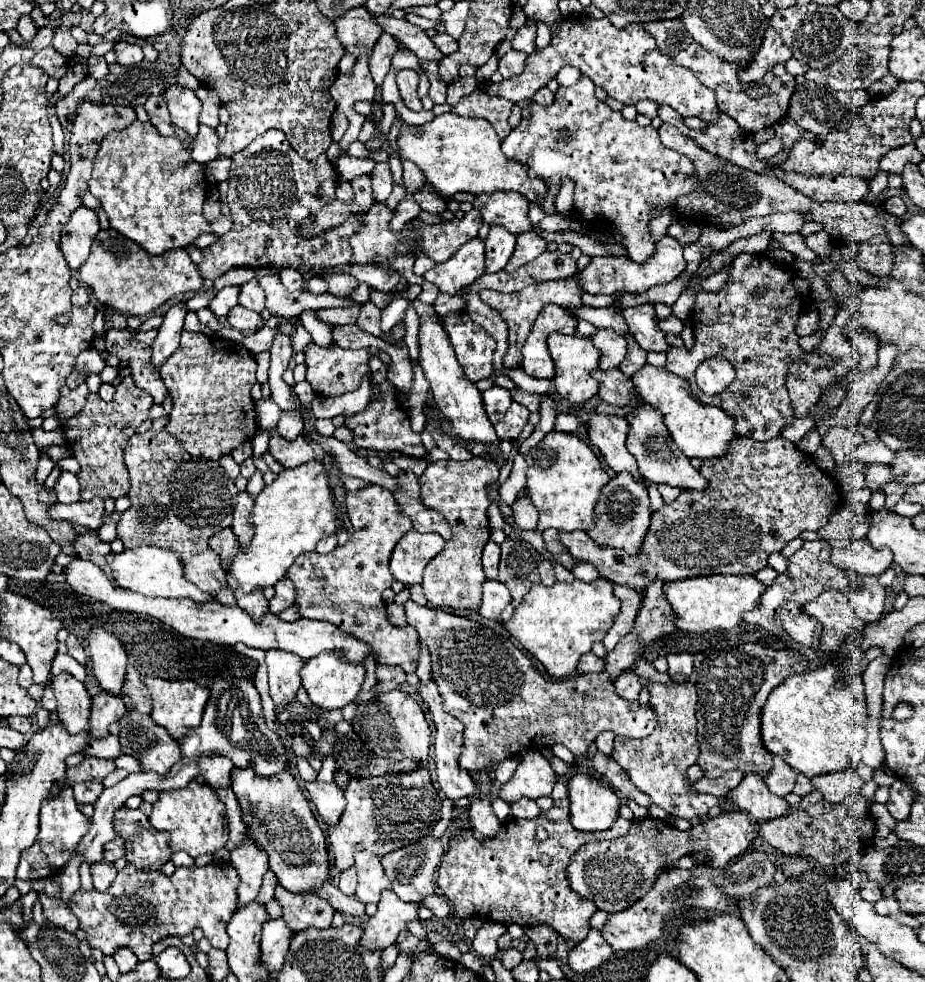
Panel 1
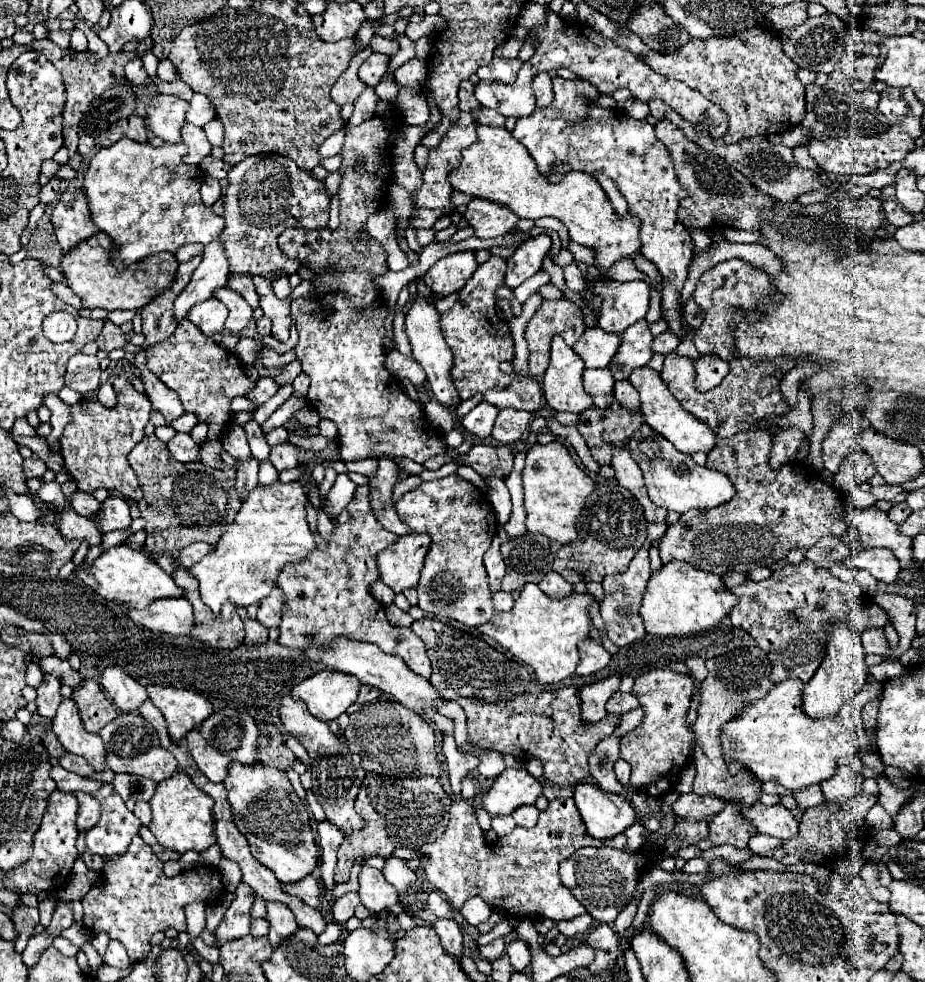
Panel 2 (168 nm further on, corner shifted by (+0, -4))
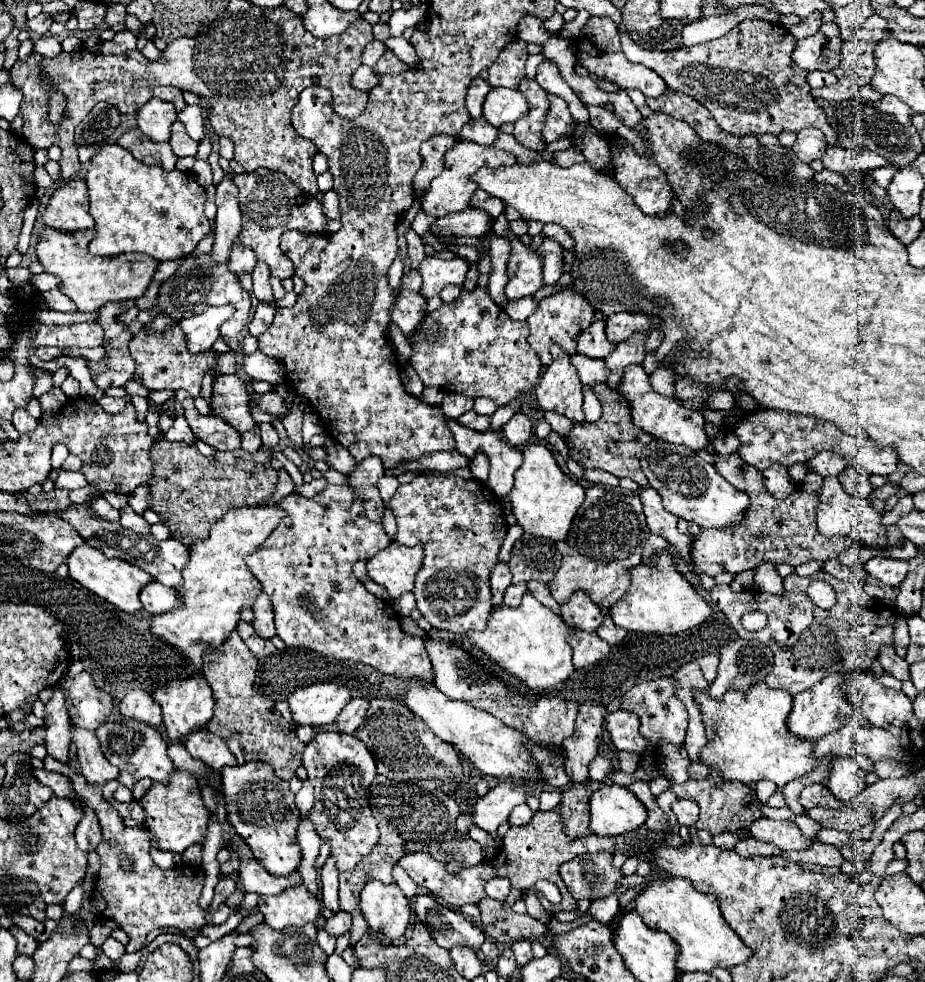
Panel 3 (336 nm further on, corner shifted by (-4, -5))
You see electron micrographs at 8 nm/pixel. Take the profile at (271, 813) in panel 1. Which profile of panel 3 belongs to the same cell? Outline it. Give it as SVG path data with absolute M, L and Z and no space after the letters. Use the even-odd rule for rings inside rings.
M246 762L242 766L224 768L220 772L222 796L226 804L228 822L236 834L250 846L252 854L274 876L290 876L300 866L300 846L296 842L296 828L300 812L294 804L294 794L288 782L278 780L274 770L264 762Z

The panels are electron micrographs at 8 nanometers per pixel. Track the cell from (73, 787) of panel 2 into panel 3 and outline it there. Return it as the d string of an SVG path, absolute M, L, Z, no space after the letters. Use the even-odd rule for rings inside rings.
M34 768L32 774L36 776L36 780L48 788L52 788L52 792L60 798L70 796L72 792L72 782L64 776L64 774L56 774L56 772L48 772L44 768Z

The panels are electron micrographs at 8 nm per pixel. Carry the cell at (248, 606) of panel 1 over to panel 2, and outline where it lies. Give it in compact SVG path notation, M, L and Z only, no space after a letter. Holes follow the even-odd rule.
M248 615L242 617L244 631L246 631L246 643L262 643L268 639L268 627L264 627L260 621L252 621Z

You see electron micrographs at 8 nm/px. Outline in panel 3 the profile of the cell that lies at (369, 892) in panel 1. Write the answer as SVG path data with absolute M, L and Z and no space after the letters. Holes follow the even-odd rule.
M370 880L360 892L360 912L370 928L386 934L390 940L400 938L410 924L410 904L398 884L380 884Z

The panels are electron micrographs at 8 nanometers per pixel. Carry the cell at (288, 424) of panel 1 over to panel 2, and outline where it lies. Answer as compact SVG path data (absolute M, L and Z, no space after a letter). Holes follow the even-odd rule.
M290 441L278 443L278 445L272 447L270 461L272 461L272 465L274 465L278 471L292 469L292 467L296 467L298 461L300 461L300 449L298 449L294 443L290 443Z

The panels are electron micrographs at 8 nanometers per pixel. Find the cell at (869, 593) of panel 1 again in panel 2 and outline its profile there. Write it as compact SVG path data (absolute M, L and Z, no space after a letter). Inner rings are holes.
M868 627L862 633L862 643L864 643L866 653L876 653L876 655L882 655L882 657L888 655L888 643L886 643L882 627Z

